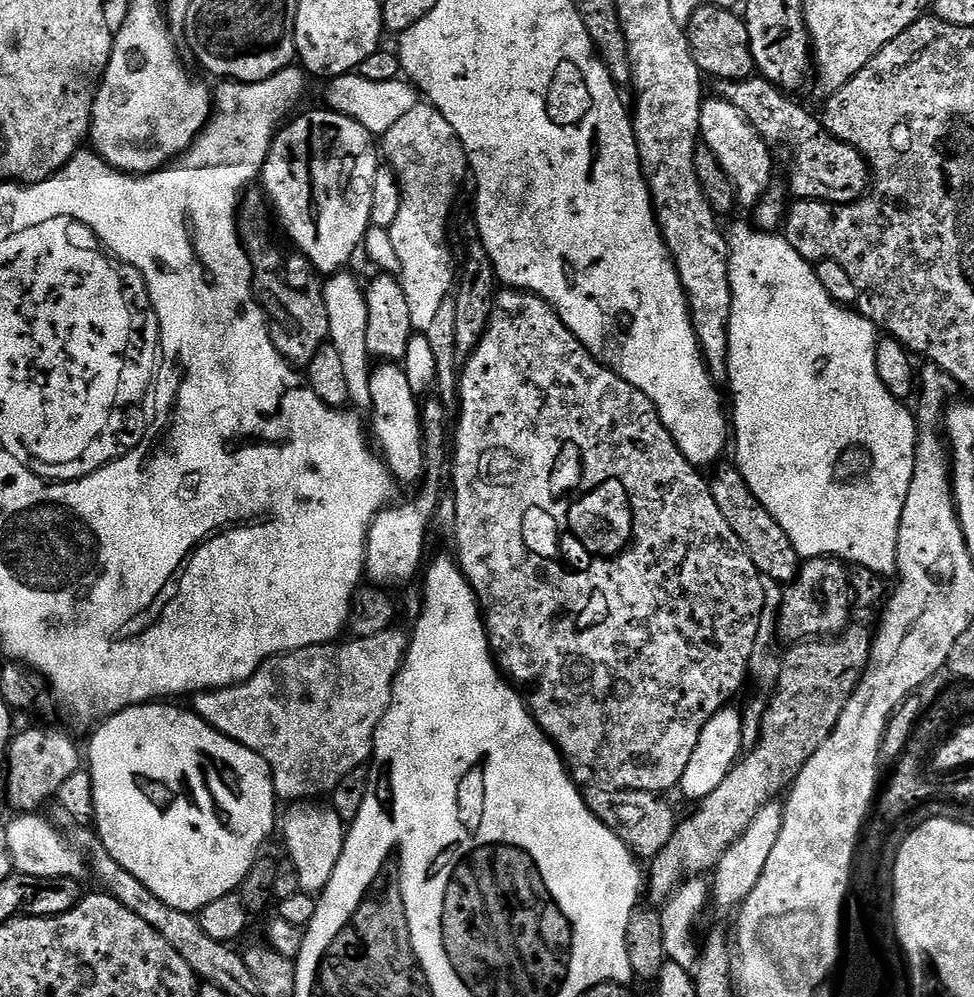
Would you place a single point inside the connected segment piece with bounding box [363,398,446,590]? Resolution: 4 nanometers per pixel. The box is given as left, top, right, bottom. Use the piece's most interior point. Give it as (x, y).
(395, 548)

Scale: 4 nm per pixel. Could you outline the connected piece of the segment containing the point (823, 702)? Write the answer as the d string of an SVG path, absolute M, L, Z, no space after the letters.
M852 622L835 636L802 640L793 643L789 647L792 649L783 653L781 677L778 678L775 691L767 697L768 708L762 718L761 740L752 752L732 765L726 778L722 778L722 786L718 786L718 790L710 790L710 794L706 794L706 798L695 805L696 813L693 816L688 816L685 820L683 817L677 823L670 842L666 842L662 851L650 861L649 868L652 869L649 872L647 869L646 872L647 895L649 892L654 899L660 900L659 902L667 902L684 881L707 874L706 872L711 873L722 854L726 854L728 847L746 832L746 826L754 822L754 814L758 814L762 806L775 801L780 791L783 793L791 789L792 781L800 773L802 766L806 766L806 762L814 758L818 746L822 746L822 742L830 738L834 726L838 726L838 718L842 718L846 702L850 702L854 690L868 669L873 635L871 627L863 628L862 625Z

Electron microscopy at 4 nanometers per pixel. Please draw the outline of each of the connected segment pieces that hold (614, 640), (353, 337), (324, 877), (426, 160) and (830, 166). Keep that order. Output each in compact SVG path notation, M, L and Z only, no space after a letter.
M500 290L496 294L496 302L492 306L492 317L486 326L486 334L482 334L482 342L472 352L467 360L463 361L462 371L459 373L459 391L460 391L460 416L454 421L456 427L456 449L450 452L450 480L452 476L452 488L457 500L457 520L454 529L456 535L456 552L460 569L464 571L464 577L472 584L472 589L476 591L476 598L480 601L480 607L486 617L486 627L488 630L488 645L492 647L492 655L496 658L496 663L500 665L501 672L505 677L511 678L518 685L522 693L529 712L538 722L538 726L552 739L556 749L564 758L568 765L568 771L577 785L587 786L598 784L601 786L611 786L617 790L625 788L626 790L642 790L643 792L654 792L657 794L668 794L671 788L675 789L679 785L682 774L686 774L686 766L690 766L690 757L694 755L694 746L698 746L698 738L702 738L702 730L714 714L718 714L721 708L731 705L732 695L743 686L749 679L748 667L750 666L751 654L754 651L755 639L758 635L758 626L762 617L764 594L763 582L760 572L750 562L750 554L738 542L738 534L730 530L726 523L726 518L722 518L722 510L718 510L718 502L714 502L712 485L706 479L699 467L692 464L678 450L670 430L662 422L654 402L642 394L630 382L626 382L618 374L614 374L605 364L598 363L595 358L570 334L568 327L562 322L562 318L553 310L547 302L533 292L521 292L519 290Z
M341 270L329 275L323 281L323 286L326 318L330 322L328 338L334 346L334 350L338 350L338 354L342 358L346 383L350 389L350 401L353 405L357 404L357 406L355 405L357 409L371 409L370 378L372 377L374 361L366 350L366 318L368 317L368 311L366 310L366 298L364 297L365 285L363 283L359 284L348 273L348 270Z
M299 801L293 803L285 818L282 818L282 832L290 856L289 861L298 870L298 882L301 893L319 895L329 884L334 868L338 864L344 849L346 835L345 821L338 818L336 811L318 802Z
M418 102L413 110L398 118L390 130L382 134L380 148L390 154L389 163L396 169L403 190L397 221L389 228L392 245L401 262L398 279L409 303L412 329L425 334L442 302L455 287L448 225L459 197L458 190L468 176L467 156L450 122L427 102Z
M753 74L746 80L726 80L719 85L720 92L719 95L725 100L729 100L731 104L736 106L738 110L742 112L744 117L752 123L754 130L765 142L770 146L777 146L776 144L784 144L784 156L788 159L788 186L793 192L793 197L796 200L817 200L818 202L826 202L827 204L835 204L837 206L841 204L853 204L856 200L860 200L866 195L870 187L870 169L868 167L868 161L864 159L864 155L861 154L857 148L850 146L846 142L839 140L834 134L830 134L830 130L826 130L823 119L811 116L806 109L800 104L795 104L795 99L789 98L785 93L781 92L780 89L775 88L769 80L764 79L763 76L759 74Z

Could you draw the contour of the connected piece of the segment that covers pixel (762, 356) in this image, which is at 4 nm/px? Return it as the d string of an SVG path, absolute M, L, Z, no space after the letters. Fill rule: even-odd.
M732 224L726 228L726 239L728 242L728 273L730 274L730 290L732 291L732 309L730 310L730 318L728 319L728 378L727 387L732 387L732 400L730 396L730 424L734 429L734 448L736 444L736 460L735 467L739 468L742 478L746 478L746 482L750 486L750 490L754 494L754 498L758 498L758 502L762 506L766 506L766 510L770 510L770 514L774 518L774 522L778 522L778 526L782 526L782 530L786 530L786 534L790 538L790 542L794 546L796 553L802 558L811 558L813 556L835 556L845 562L851 562L853 565L861 568L869 568L877 572L879 576L885 578L891 577L896 572L896 551L898 550L898 526L902 522L902 506L906 506L906 494L910 494L910 478L914 478L914 466L916 465L916 417L913 409L907 408L908 404L896 399L894 394L888 392L882 379L879 378L878 367L875 362L876 346L878 341L878 329L866 317L860 315L859 312L851 307L844 307L836 304L832 300L830 294L818 280L818 274L815 267L809 261L802 258L802 254L798 254L798 250L794 250L794 246L790 246L790 242L783 234L773 234L770 232L762 232L759 228L748 224Z

